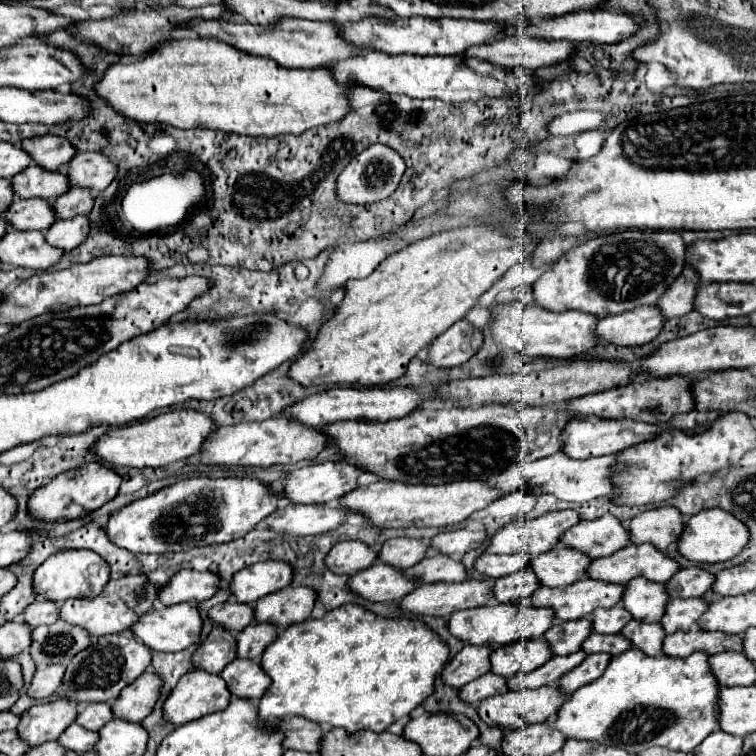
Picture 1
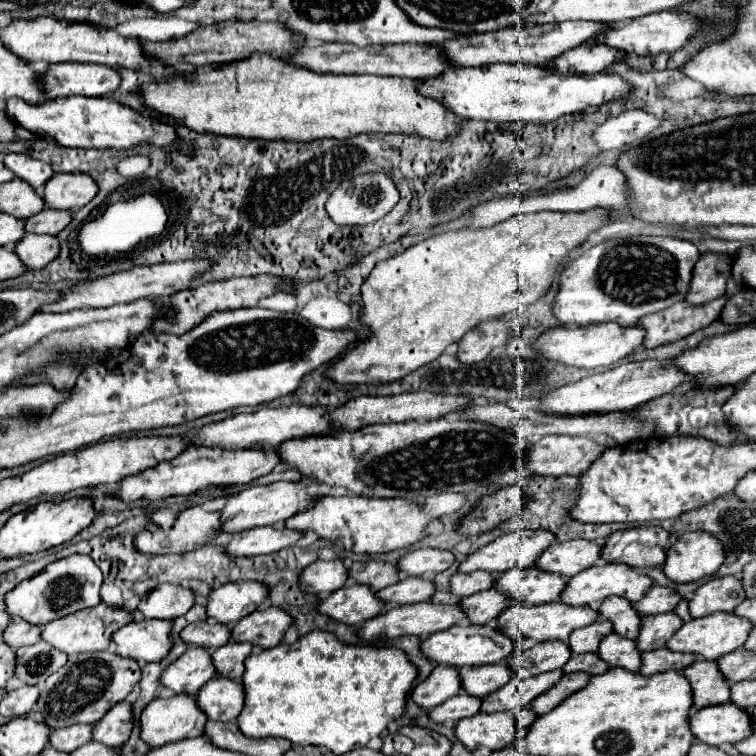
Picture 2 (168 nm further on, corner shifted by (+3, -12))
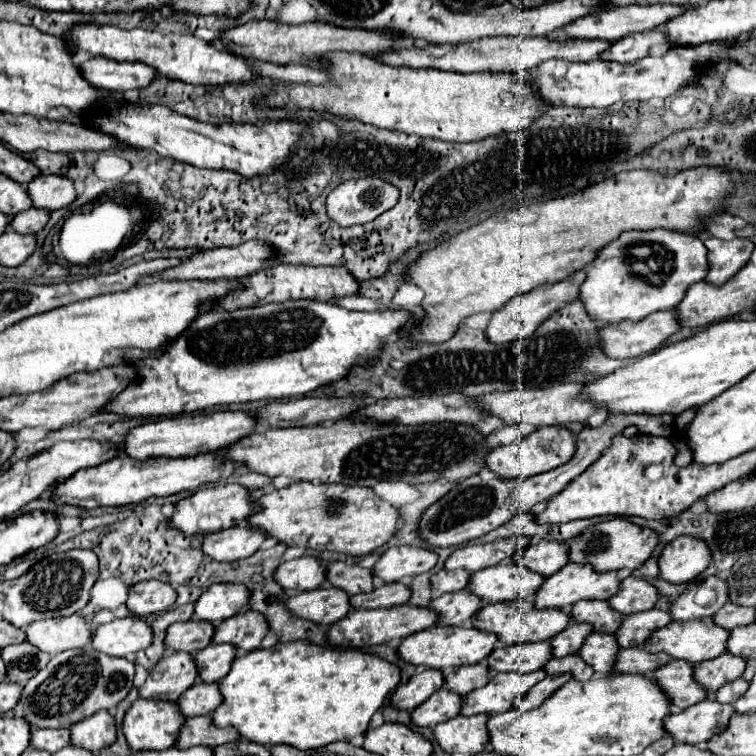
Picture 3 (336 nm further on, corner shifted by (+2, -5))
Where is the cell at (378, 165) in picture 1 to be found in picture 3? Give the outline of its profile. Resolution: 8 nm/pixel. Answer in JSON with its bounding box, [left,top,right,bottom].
[327,177,399,227]

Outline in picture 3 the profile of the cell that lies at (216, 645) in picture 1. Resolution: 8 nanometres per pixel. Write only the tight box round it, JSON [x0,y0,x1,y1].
[139,653,197,701]

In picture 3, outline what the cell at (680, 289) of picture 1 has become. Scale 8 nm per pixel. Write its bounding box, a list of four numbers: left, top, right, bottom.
[705,237,755,285]

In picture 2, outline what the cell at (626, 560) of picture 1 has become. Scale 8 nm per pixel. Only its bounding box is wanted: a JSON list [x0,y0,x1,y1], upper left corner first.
[560,562,654,606]

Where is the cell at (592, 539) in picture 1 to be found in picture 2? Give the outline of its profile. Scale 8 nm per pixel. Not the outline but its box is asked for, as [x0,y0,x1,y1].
[538,540,602,578]

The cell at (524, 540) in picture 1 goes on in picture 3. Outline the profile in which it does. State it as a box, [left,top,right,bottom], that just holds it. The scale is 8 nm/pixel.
[445,537,529,573]

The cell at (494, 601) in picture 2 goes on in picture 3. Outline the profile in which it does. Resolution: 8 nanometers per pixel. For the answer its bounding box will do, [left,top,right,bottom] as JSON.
[429,589,481,625]

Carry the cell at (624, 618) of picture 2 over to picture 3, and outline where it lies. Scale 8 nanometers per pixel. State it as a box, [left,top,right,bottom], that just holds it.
[569,601,623,633]

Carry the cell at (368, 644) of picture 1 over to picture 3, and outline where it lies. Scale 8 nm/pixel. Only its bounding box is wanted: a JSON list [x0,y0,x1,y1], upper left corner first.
[211,643,401,749]

